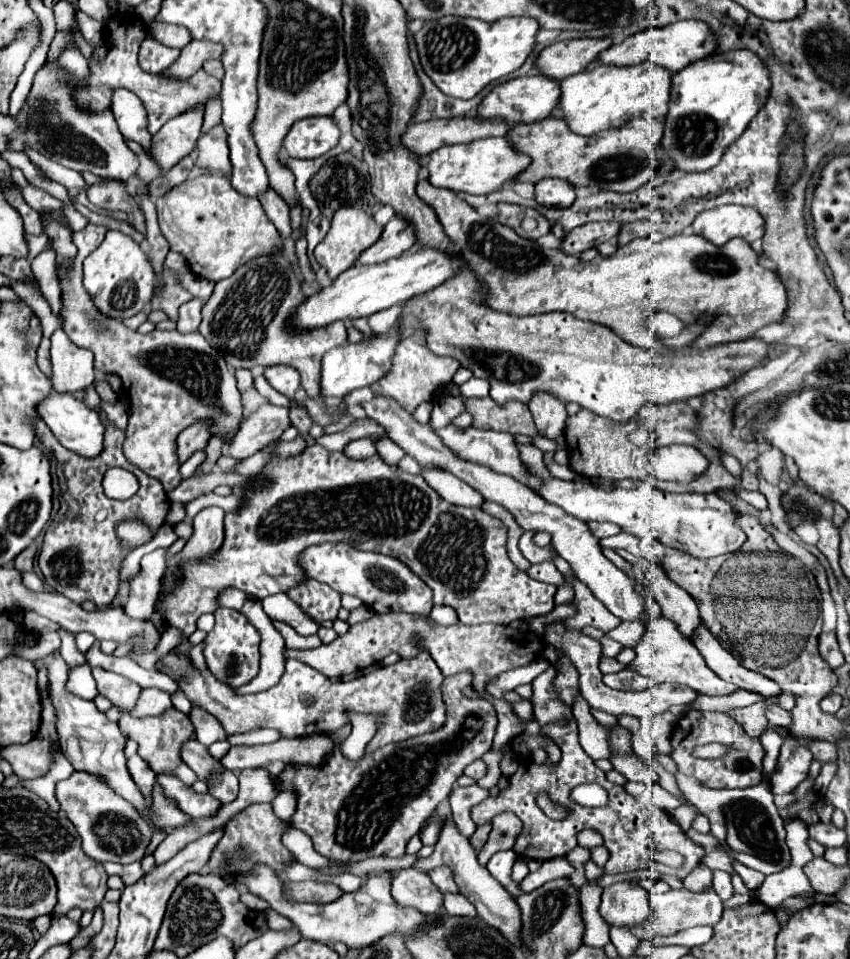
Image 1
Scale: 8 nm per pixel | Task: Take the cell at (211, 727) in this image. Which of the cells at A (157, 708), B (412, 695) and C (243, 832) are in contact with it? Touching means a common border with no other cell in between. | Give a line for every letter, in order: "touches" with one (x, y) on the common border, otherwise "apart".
A: apart
B: touches (214, 717)
C: apart

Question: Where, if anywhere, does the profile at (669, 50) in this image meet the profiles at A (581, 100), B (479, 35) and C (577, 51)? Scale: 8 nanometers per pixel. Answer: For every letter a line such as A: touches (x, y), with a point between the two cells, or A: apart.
A: touches (632, 66)
B: apart
C: touches (597, 56)

